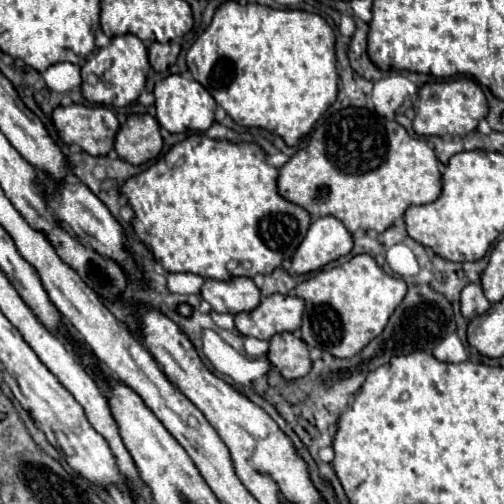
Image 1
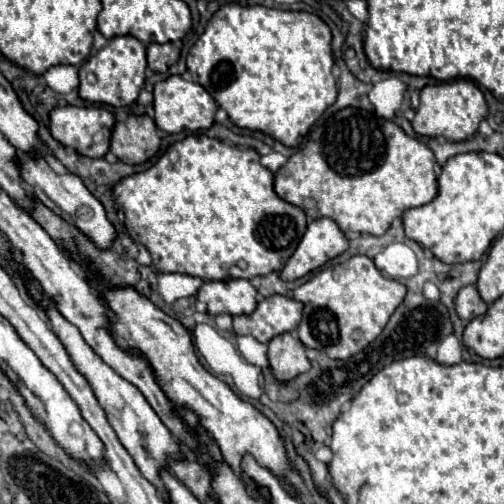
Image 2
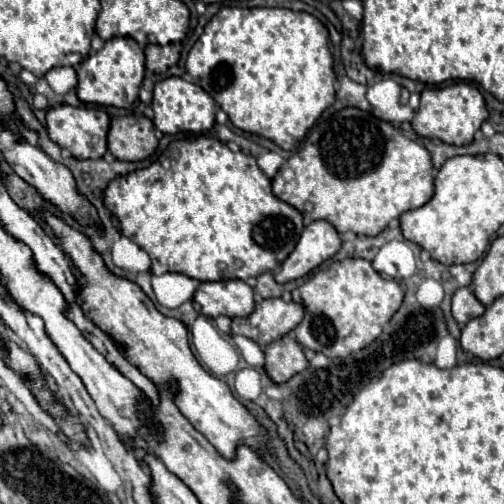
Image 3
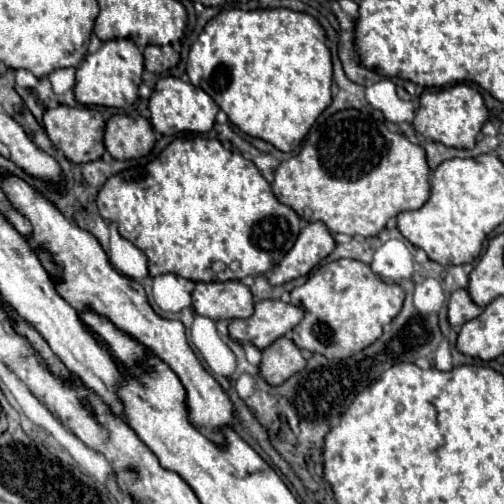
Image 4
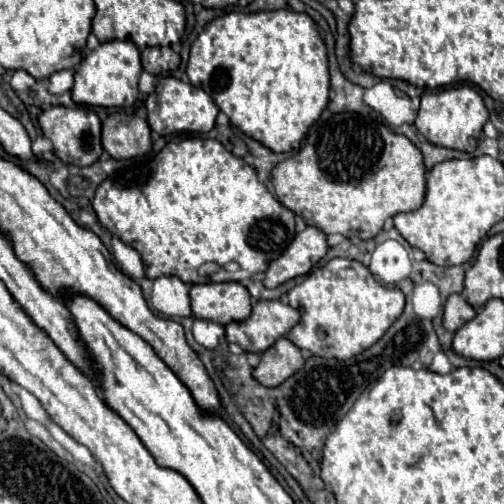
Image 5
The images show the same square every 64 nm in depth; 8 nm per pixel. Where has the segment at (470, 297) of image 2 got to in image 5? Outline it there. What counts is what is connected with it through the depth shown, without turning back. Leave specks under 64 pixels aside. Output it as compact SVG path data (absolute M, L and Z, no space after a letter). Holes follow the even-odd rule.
M452 294L444 304L442 324L448 332L456 332L460 326L464 326L474 316L476 316L476 310L460 294Z

